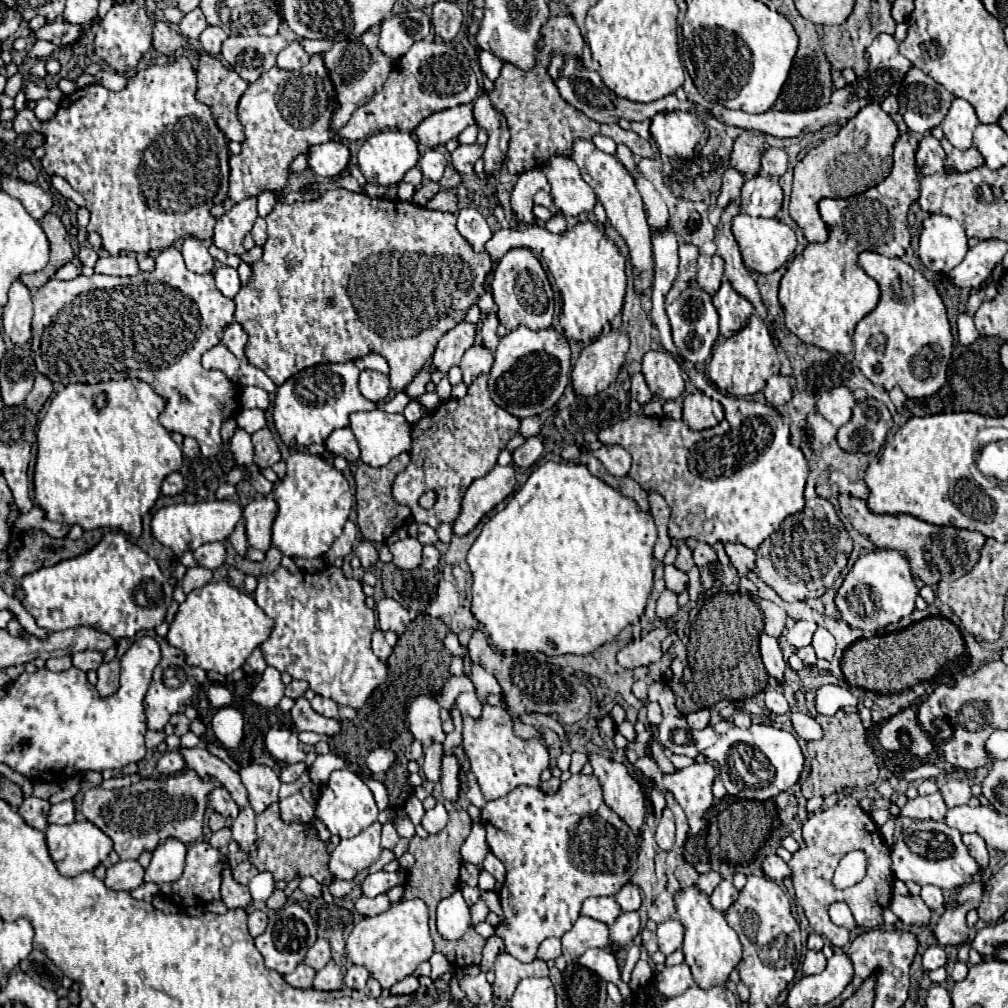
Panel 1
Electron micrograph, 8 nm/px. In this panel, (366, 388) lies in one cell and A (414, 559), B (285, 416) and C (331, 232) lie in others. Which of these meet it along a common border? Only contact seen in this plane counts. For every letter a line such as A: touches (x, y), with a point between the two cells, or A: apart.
A: apart
B: touches (361, 392)
C: touches (389, 383)

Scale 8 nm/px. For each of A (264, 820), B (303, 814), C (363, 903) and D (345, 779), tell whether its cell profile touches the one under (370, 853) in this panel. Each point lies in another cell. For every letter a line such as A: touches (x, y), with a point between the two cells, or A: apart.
A: touches (329, 868)
B: apart
C: apart
D: touches (360, 831)

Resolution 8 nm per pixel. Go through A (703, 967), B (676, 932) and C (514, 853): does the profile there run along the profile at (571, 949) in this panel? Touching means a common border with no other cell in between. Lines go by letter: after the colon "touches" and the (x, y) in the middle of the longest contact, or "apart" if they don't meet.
A: apart
B: apart
C: touches (570, 927)

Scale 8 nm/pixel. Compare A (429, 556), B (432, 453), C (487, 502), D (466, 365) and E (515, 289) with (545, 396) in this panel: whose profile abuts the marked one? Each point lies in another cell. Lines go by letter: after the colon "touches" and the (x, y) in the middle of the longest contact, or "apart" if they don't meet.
A: apart
B: touches (497, 404)
C: apart
D: touches (493, 361)
E: touches (528, 328)

